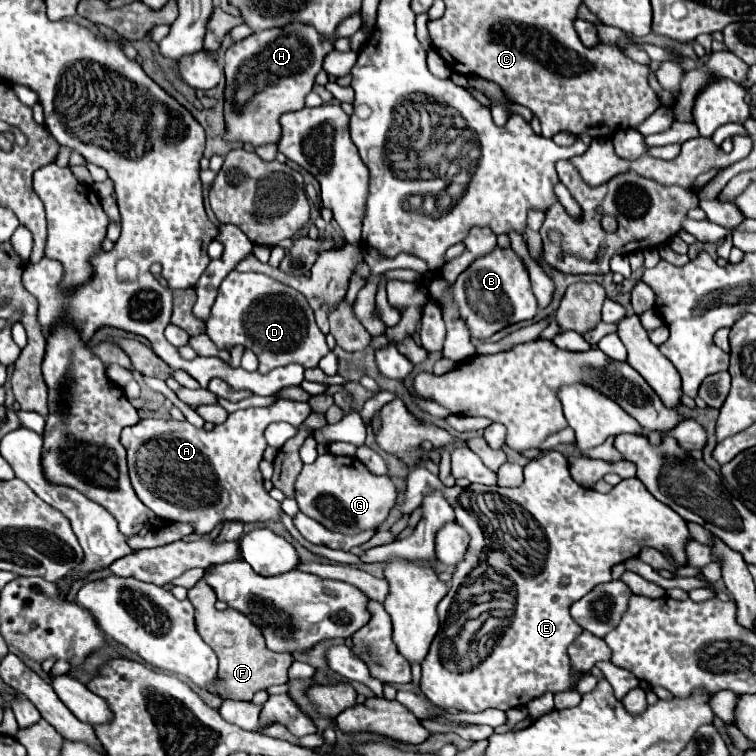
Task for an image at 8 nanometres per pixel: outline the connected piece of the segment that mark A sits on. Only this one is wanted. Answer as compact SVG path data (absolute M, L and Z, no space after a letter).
M278 400L266 408L246 408L232 412L226 422L216 424L212 430L194 428L190 422L162 420L162 418L146 418L134 426L128 426L120 434L120 442L128 452L128 474L132 488L142 504L146 504L156 516L172 522L188 522L196 528L196 534L208 534L218 522L226 520L242 520L242 522L266 522L280 520L280 502L272 500L270 494L262 486L260 460L266 450L264 430L272 422L288 422L292 426L300 426L308 414L310 404Z

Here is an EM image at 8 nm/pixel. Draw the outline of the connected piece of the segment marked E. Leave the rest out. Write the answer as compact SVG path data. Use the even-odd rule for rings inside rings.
M556 450L530 460L524 468L524 482L518 488L480 484L446 488L438 476L418 466L408 474L408 490L400 506L400 516L410 516L430 488L442 488L448 504L456 512L458 524L470 534L466 556L452 575L452 587L437 606L442 626L446 625L458 589L480 562L506 572L516 588L514 612L482 664L470 670L446 668L439 656L442 627L435 636L421 663L420 688L430 702L444 710L508 710L526 706L532 698L546 692L556 694L568 690L576 680L572 678L566 650L580 634L580 628L570 618L570 606L598 584L610 582L612 566L638 556L644 546L670 552L676 564L686 566L686 542L692 540L692 536L688 524L672 508L654 500L638 478L622 480L608 494L580 486L568 472L566 456ZM494 492L506 500L494 500Z

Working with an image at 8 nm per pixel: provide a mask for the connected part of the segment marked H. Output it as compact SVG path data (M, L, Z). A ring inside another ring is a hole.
M354 12L338 24L334 36L320 36L312 26L292 22L282 28L270 28L236 42L226 50L226 140L242 140L252 146L278 142L278 116L304 108L304 98L314 86L316 74L338 38L348 38L362 26L362 14Z

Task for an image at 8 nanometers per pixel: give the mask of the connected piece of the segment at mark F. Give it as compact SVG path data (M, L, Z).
M200 580L194 588L188 590L188 600L194 604L194 610L196 610L198 634L216 652L216 656L220 660L218 678L214 684L208 686L208 692L212 692L220 698L249 702L256 692L266 690L274 684L288 682L288 668L294 662L292 654L268 650L262 630L248 616L244 616L242 612L238 612L234 608L218 612L214 608L214 604L216 604L214 590L204 580Z

